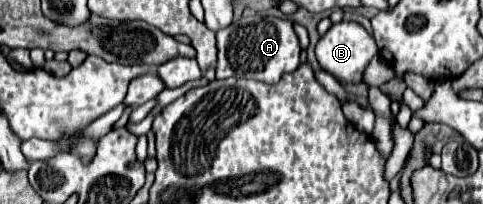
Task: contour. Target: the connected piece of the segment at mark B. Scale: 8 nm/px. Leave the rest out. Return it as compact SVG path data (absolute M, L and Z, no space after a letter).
M339 22L333 24L325 36L319 38L315 46L317 60L325 72L329 72L333 78L337 78L343 84L361 84L363 72L369 66L369 62L379 54L377 44L373 36L359 24L359 22Z

